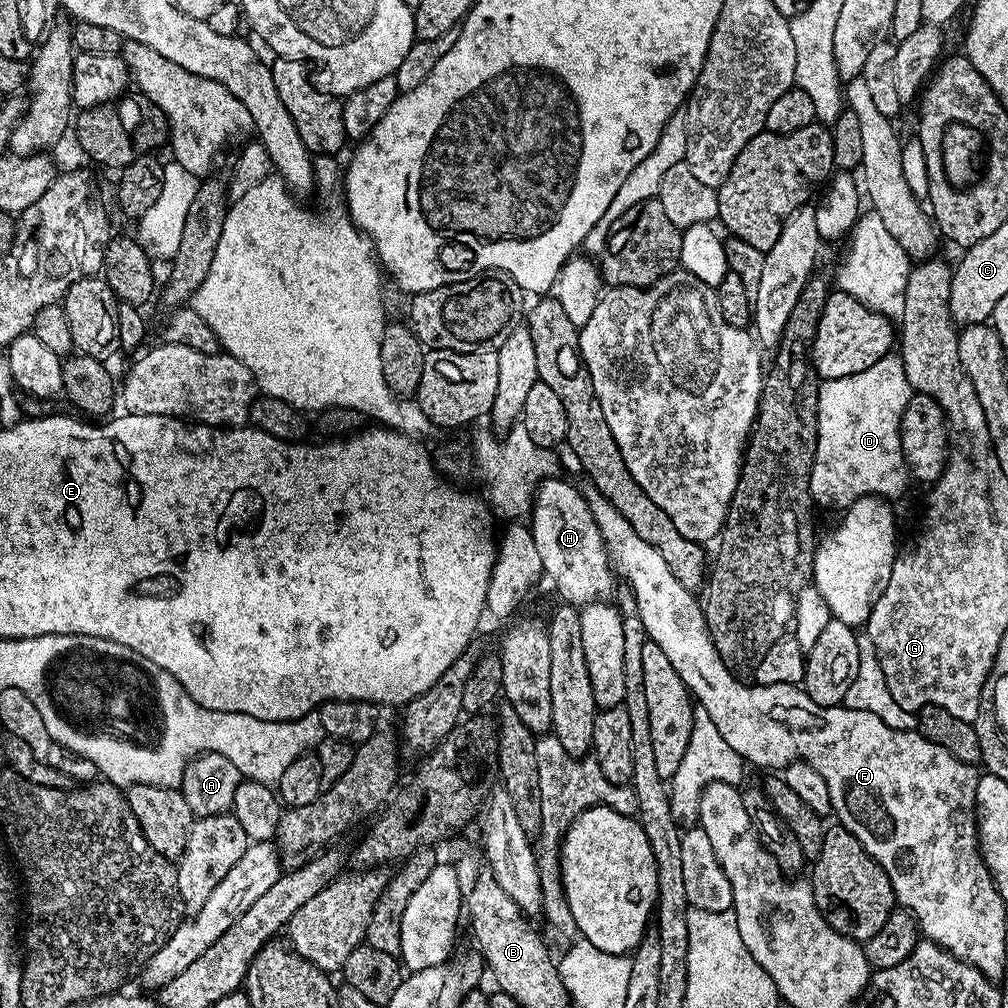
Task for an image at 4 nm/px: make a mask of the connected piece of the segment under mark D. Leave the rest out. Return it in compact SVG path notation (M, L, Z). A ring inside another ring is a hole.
M889 354L883 356L878 362L874 362L874 366L870 366L867 370L862 370L862 374L850 374L846 378L834 378L827 381L826 384L826 416L828 412L828 432L824 426L817 427L816 443L820 445L815 449L816 457L814 458L814 466L810 474L810 486L808 492L811 494L813 501L817 505L820 504L840 504L839 506L847 506L853 504L855 500L862 496L879 496L881 498L893 498L892 496L900 496L904 492L904 487L910 484L910 473L908 471L908 463L904 461L904 451L902 450L902 442L900 441L900 419L906 410L906 406L910 402L910 398L914 395L910 382L904 373L904 363L900 360L899 355ZM828 440L828 448L823 448L823 444Z

